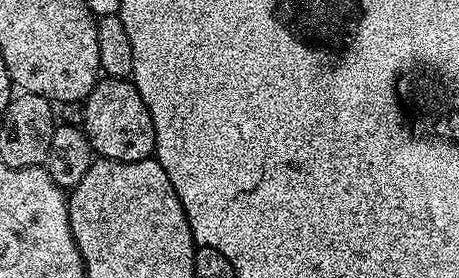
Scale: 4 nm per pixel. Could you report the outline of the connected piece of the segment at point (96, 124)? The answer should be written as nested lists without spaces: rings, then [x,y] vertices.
[[[101,79],[90,91],[84,101],[84,133],[92,144],[93,154],[105,161],[146,161],[155,154],[156,136],[154,123],[150,119],[150,111],[146,103],[142,103],[142,95],[138,95],[136,86],[128,79]]]

